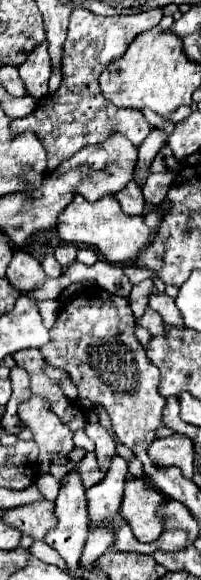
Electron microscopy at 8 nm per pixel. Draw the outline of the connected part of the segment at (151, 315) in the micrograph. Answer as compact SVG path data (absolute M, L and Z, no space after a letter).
M147 308L141 318L137 318L137 324L143 326L143 328L147 328L147 330L149 330L151 334L155 334L155 336L165 330L161 316L159 316L155 310L151 310L151 308Z

